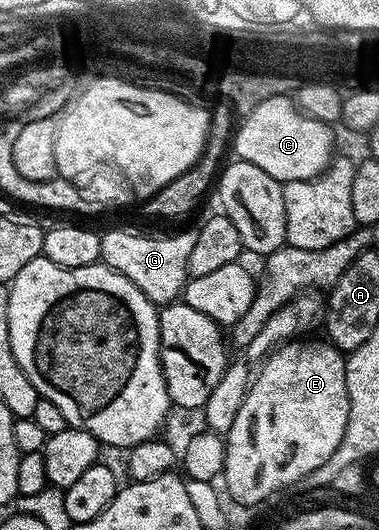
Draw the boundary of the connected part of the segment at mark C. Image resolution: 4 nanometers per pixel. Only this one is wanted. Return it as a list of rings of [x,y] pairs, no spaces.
[[[287,93],[269,96],[247,113],[243,120],[232,140],[235,157],[259,167],[277,181],[311,180],[318,177],[334,158],[335,129],[307,115]]]

